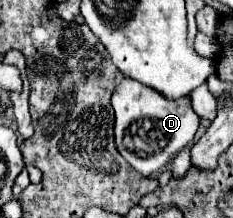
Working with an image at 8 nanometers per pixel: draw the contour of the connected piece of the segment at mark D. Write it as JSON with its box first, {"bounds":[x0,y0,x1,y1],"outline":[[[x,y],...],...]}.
{"bounds":[111,77,199,177],"outline":[[[125,77],[117,85],[111,103],[115,109],[117,149],[135,171],[147,177],[163,171],[163,167],[175,157],[175,153],[179,153],[193,141],[199,127],[199,115],[191,109],[189,97],[167,101],[161,93],[129,77]]]}

